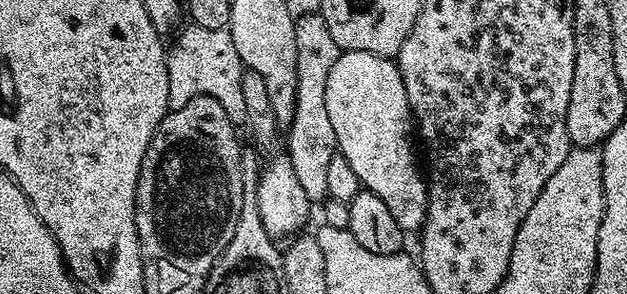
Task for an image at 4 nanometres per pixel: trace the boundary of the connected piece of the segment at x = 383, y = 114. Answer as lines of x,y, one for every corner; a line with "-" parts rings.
365,50
340,51
325,81
325,110
333,126
338,155
343,156
349,166
353,166
353,174
357,174
360,185
366,191
377,194
377,198
389,206
389,214
397,218
397,226
401,226
404,233
418,233
427,221
427,182
424,173
419,173
419,164
415,161
413,117
398,63
394,59
369,54

